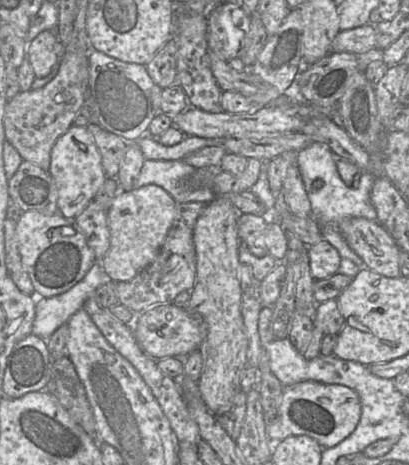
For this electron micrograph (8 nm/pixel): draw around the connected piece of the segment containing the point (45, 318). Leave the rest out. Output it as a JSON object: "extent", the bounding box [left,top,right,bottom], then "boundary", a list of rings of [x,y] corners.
{"extent":[31,261,106,339],"boundary":[[[96,261],[81,281],[68,291],[44,298],[38,293],[31,295],[35,301],[35,319],[32,334],[48,339],[61,325],[83,307],[85,300],[106,281],[101,263]]]}

